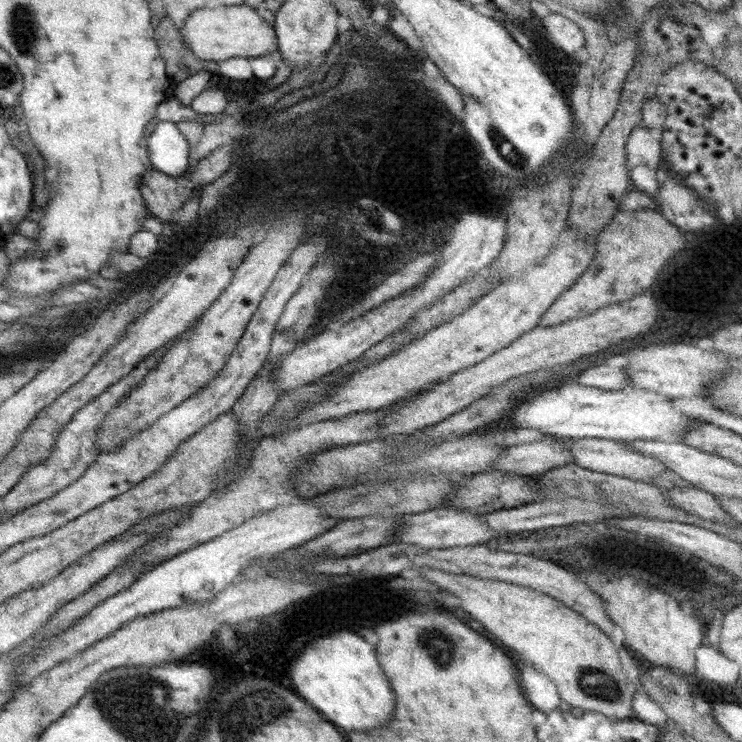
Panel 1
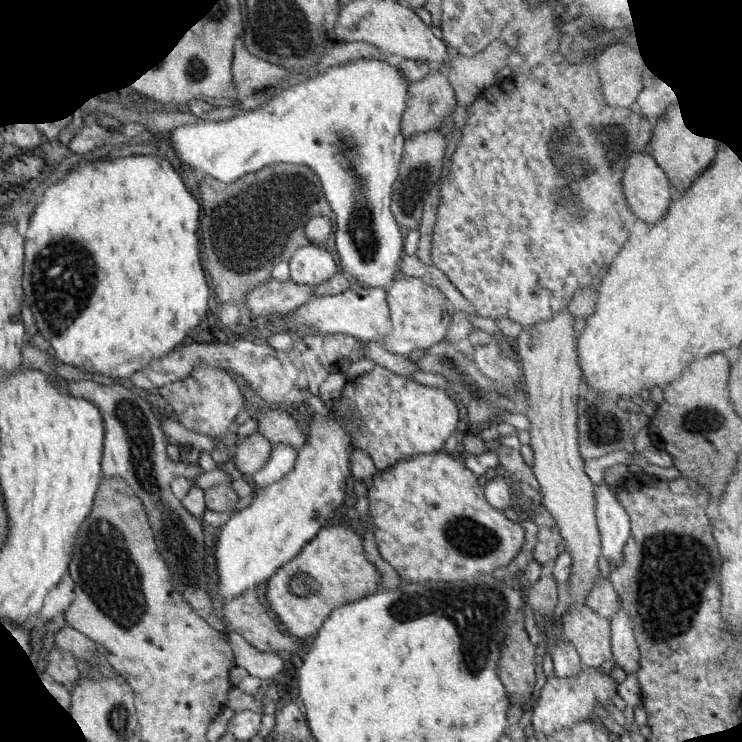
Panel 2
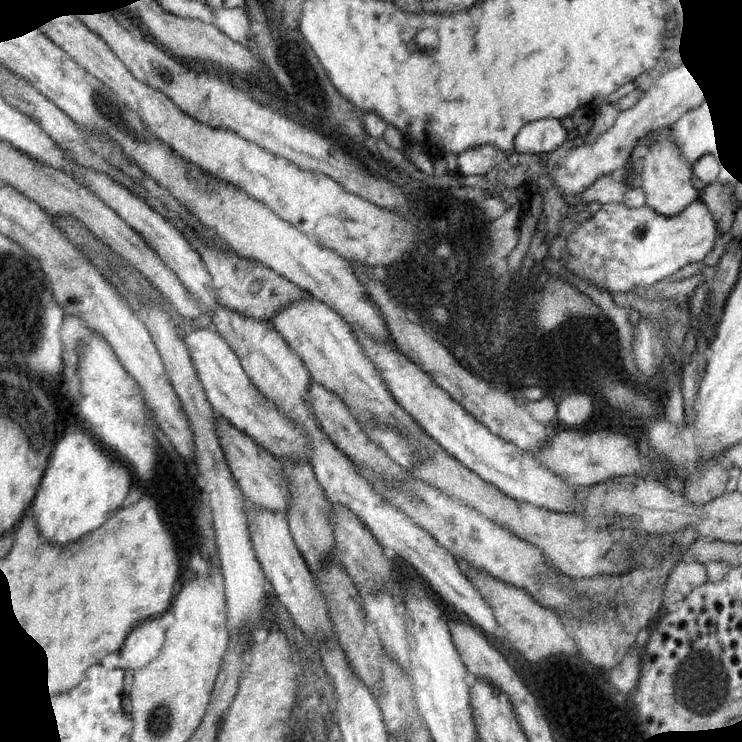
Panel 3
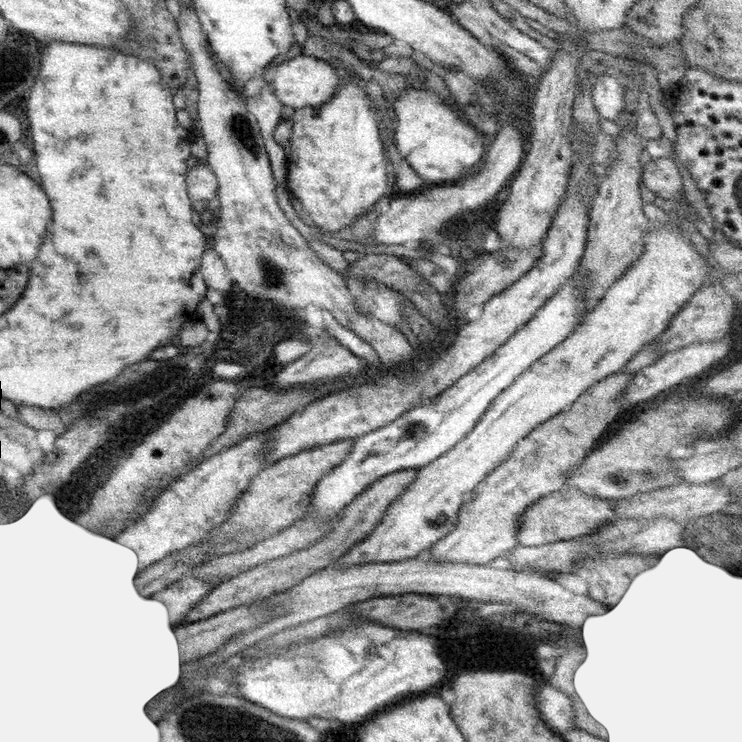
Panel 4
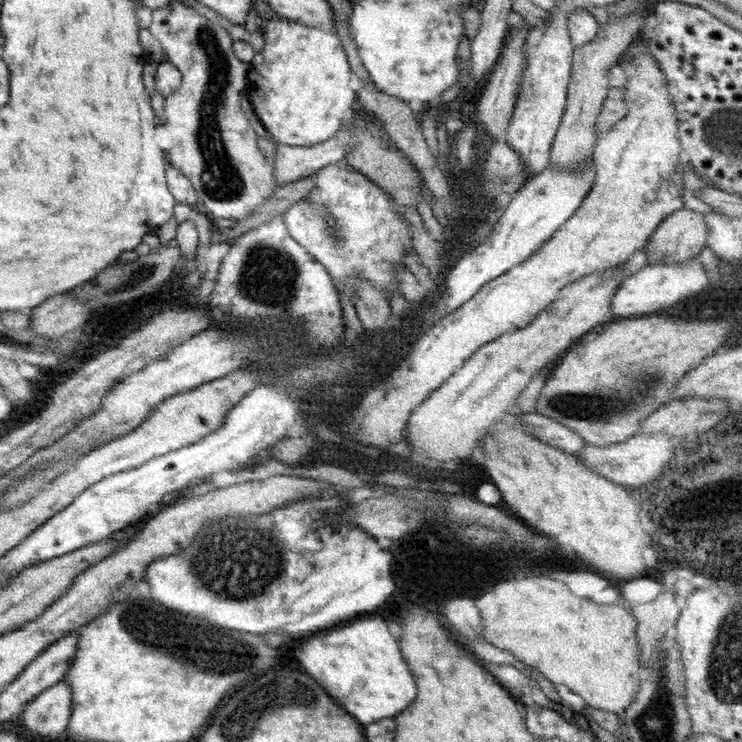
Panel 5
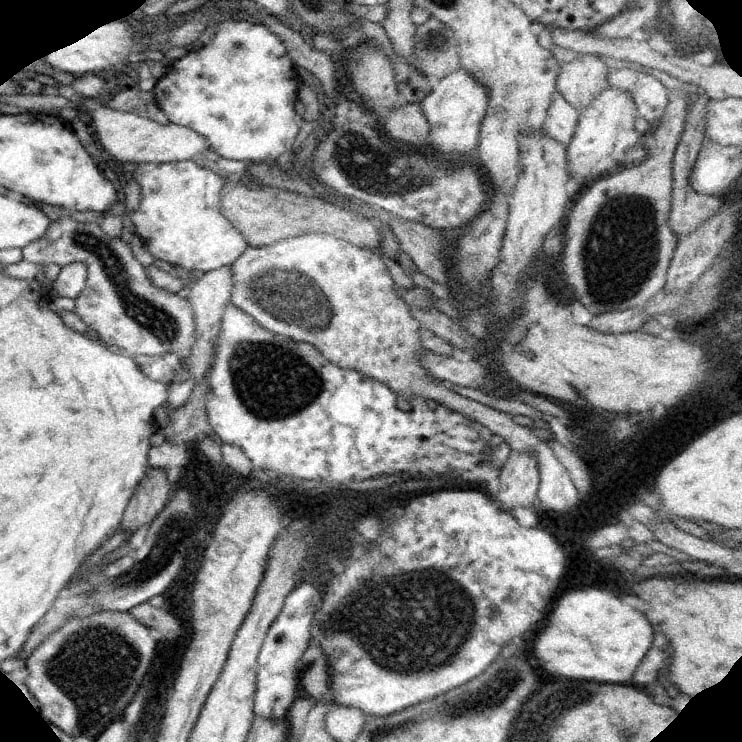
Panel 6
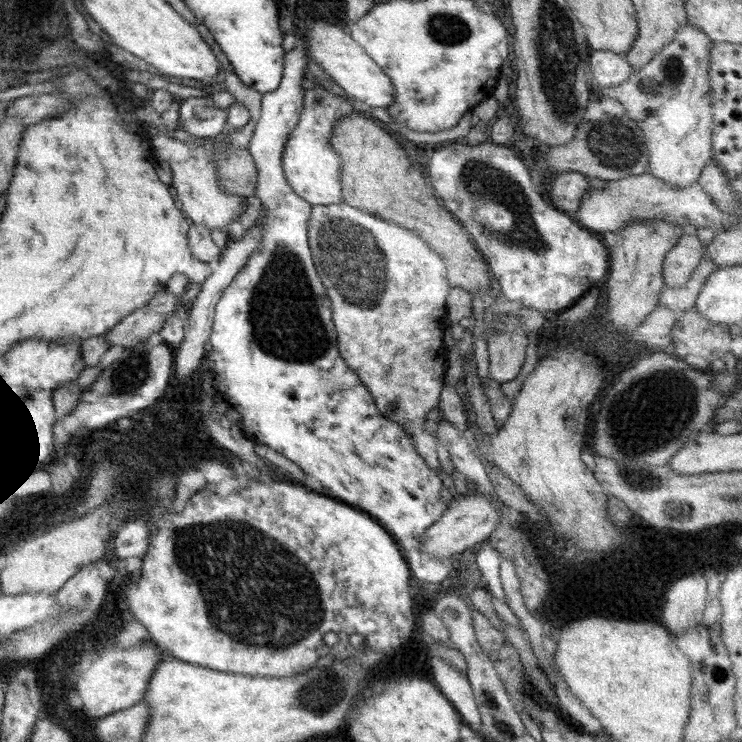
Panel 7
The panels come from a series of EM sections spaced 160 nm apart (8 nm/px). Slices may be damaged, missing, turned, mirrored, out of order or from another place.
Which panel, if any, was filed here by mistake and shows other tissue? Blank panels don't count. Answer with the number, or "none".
2

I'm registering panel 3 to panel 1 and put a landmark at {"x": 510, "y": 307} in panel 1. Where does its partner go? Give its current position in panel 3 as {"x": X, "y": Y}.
{"x": 493, "y": 506}

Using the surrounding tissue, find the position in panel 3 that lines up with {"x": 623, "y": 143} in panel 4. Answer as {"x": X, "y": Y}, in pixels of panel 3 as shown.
{"x": 708, "y": 526}

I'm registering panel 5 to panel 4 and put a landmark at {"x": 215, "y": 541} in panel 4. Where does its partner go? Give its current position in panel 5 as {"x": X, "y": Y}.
{"x": 157, "y": 444}

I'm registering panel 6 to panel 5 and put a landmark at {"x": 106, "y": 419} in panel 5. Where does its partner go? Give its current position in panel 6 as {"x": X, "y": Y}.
{"x": 229, "y": 595}

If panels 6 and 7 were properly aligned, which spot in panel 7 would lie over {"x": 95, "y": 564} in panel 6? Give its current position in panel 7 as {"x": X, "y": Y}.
{"x": 34, "y": 365}

